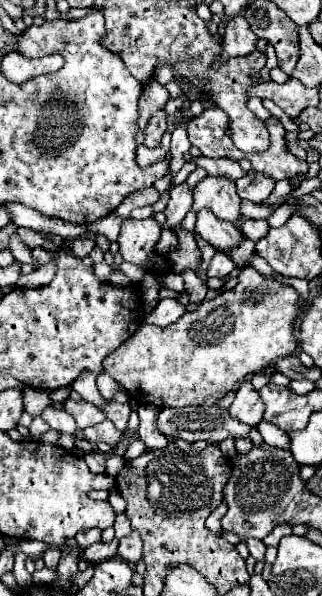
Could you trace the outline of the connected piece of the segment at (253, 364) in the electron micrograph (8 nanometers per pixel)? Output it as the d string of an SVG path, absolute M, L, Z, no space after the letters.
M246 266L240 270L238 274L238 284L226 292L222 292L220 296L216 296L214 300L204 300L200 304L200 308L196 312L186 312L180 320L172 322L170 326L166 328L160 328L160 326L150 326L150 324L142 324L136 334L132 334L132 338L128 338L128 342L120 344L112 354L108 354L108 358L104 360L104 372L102 374L108 374L112 376L118 384L122 384L126 388L126 392L132 396L134 402L138 404L154 404L158 408L166 408L166 406L216 406L228 390L232 390L236 384L240 384L242 380L246 380L246 376L250 378L252 374L260 374L262 370L266 370L268 366L272 366L272 362L276 358L284 358L288 354L292 354L296 350L296 336L292 334L294 332L294 326L292 326L292 320L296 318L296 312L298 312L298 292L292 288L292 286L286 286L286 284L280 284L280 282L272 282L272 280L266 280L262 274L258 274L252 266Z

